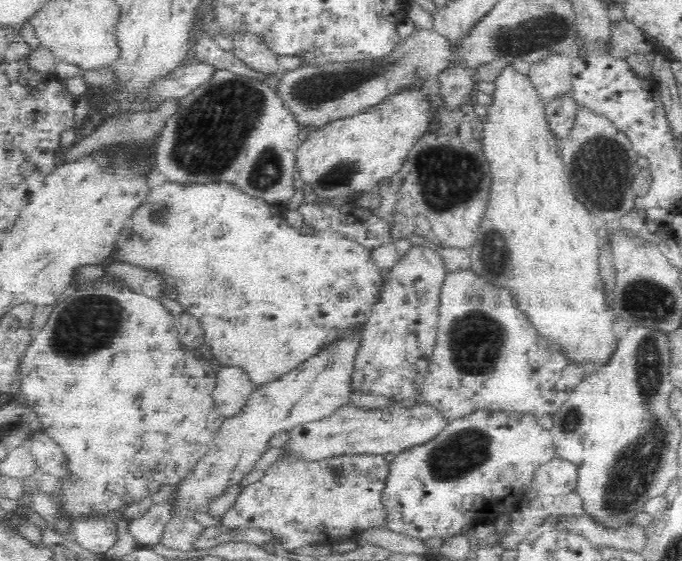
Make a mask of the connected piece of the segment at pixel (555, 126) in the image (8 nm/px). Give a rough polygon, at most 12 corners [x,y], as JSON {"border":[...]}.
{"border":[[571,93],[544,105],[550,133],[557,140],[568,136],[575,112],[582,107]]}

